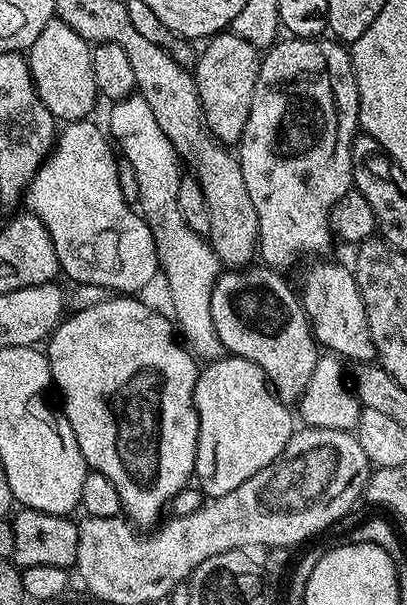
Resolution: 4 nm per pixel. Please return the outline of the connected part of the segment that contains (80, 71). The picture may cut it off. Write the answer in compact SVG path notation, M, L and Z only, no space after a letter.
M56 17L49 21L49 25L45 25L45 29L41 29L37 41L33 41L33 45L26 52L25 58L37 93L56 121L68 124L86 120L90 116L87 114L94 109L95 102L100 102L97 81L93 81L91 48L92 44L73 33L73 29L65 25L65 21Z

